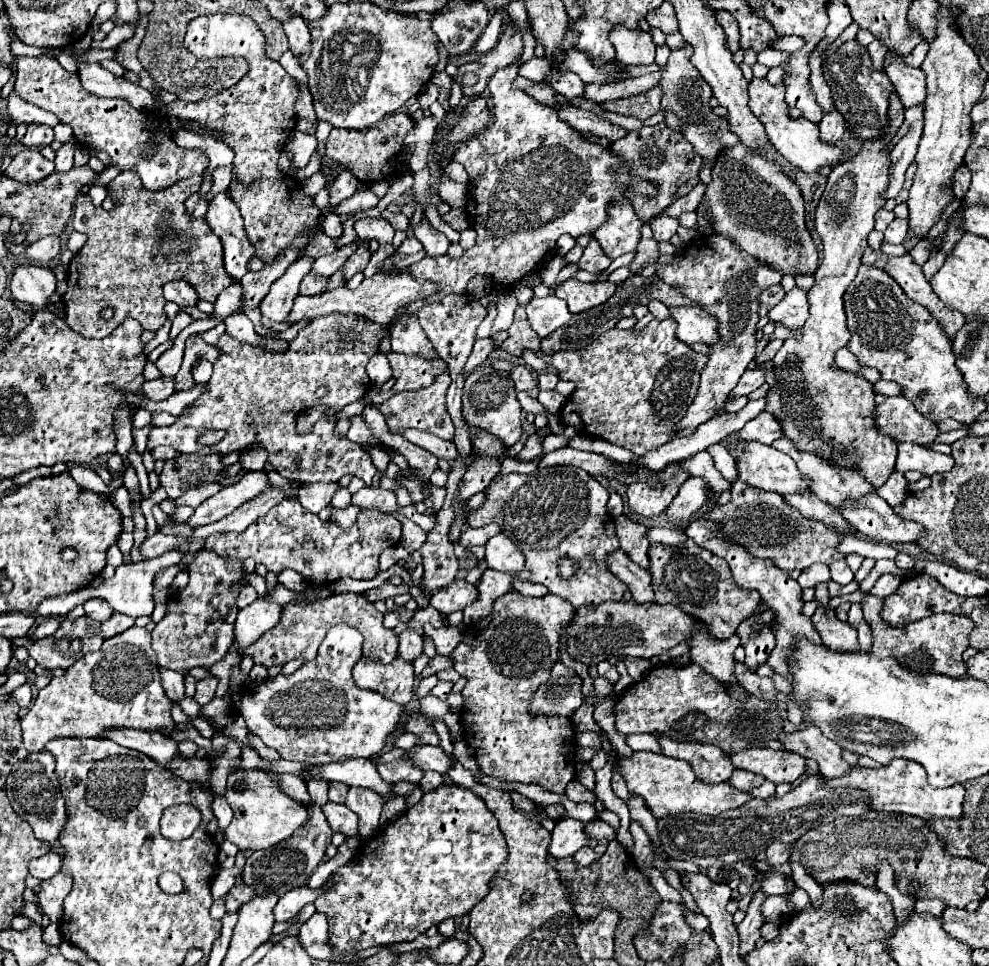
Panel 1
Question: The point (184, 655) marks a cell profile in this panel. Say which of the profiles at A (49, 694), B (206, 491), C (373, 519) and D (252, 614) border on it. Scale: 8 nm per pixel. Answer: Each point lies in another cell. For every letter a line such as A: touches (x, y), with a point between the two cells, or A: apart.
A: touches (154, 651)
B: apart
C: touches (222, 555)
D: touches (234, 624)

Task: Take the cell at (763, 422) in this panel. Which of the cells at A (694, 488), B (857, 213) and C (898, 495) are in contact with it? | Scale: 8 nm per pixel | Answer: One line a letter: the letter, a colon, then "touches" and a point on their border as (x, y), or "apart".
A: apart
B: touches (776, 420)
C: apart

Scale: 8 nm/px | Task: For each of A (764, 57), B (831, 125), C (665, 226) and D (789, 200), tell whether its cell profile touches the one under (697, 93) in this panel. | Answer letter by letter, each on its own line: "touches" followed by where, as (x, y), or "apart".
A: apart
B: apart
C: apart
D: touches (724, 151)

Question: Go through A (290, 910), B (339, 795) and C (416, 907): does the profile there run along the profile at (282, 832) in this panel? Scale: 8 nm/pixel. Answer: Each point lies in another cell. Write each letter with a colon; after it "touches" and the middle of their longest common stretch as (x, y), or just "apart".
A: apart
B: apart
C: apart

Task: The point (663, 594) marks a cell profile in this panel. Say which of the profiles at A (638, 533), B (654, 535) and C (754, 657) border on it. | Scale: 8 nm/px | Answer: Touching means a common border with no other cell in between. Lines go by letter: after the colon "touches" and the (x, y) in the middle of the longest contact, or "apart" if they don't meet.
A: touches (649, 557)
B: touches (668, 543)
C: touches (742, 621)

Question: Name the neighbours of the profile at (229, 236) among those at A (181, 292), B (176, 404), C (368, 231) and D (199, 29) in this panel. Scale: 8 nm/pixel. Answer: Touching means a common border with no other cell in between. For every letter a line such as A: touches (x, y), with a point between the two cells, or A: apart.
A: apart
B: apart
C: apart
D: touches (243, 226)

